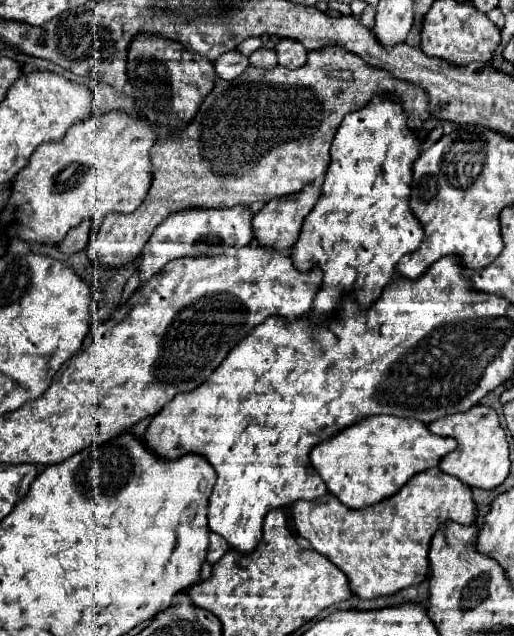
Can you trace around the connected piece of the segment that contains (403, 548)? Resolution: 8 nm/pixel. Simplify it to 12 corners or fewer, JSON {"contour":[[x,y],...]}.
{"contour":[[438,467],[348,509],[292,505],[298,535],[360,599],[428,575],[446,521],[476,523],[472,491]]}

